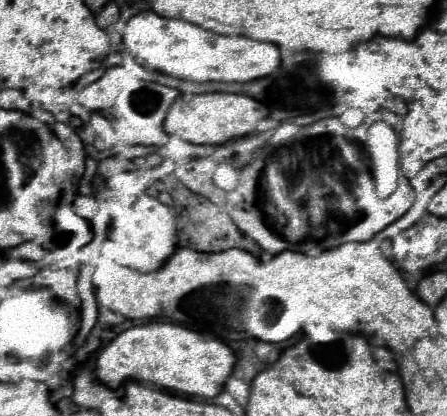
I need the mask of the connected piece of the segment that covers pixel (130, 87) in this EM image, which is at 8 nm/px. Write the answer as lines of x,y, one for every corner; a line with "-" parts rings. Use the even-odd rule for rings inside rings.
109,66
99,80
89,84
77,96
77,102
85,106
87,110
103,114
109,120
119,120
119,140
121,142
163,146
169,138
163,130
163,120
165,120
169,106
173,104
177,96
179,96
179,90
175,88
133,78
123,70
123,66

